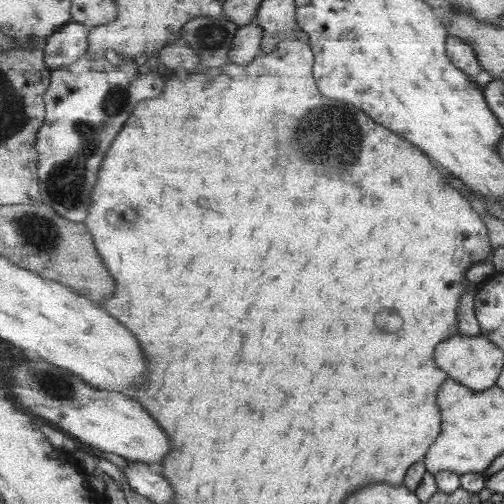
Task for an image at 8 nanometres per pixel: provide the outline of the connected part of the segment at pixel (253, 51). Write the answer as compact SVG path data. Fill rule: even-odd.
M257 22L240 27L229 52L230 61L241 66L249 66L262 50L263 37L264 30Z

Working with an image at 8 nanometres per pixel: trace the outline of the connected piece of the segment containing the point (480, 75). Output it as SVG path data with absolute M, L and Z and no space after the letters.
M450 35L448 37L448 56L463 72L468 73L473 81L482 88L488 85L494 78L487 72L475 54L473 46L462 38Z

